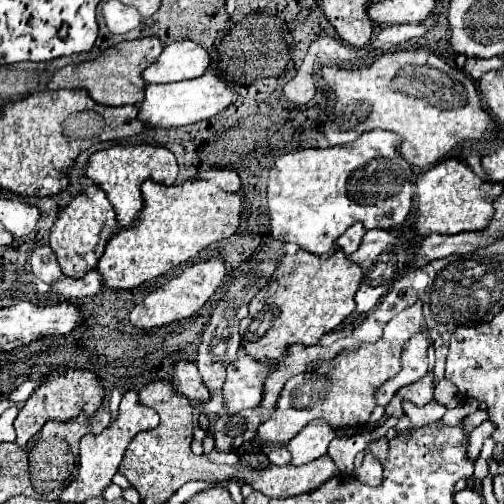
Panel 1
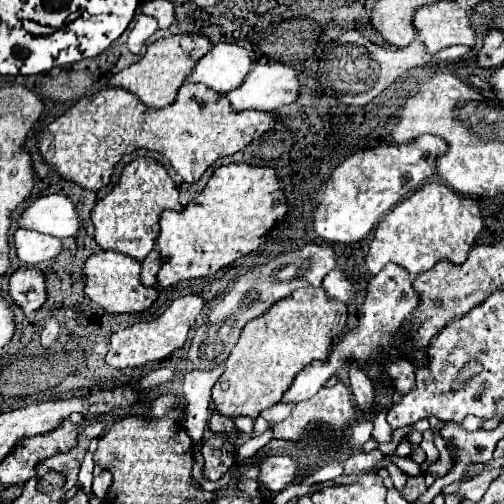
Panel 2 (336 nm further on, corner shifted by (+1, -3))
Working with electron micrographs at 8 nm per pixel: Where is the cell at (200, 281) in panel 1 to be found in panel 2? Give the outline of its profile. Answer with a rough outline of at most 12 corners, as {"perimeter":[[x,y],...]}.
{"perimeter":[[179,296],[159,318],[111,334],[105,358],[135,368],[171,356],[203,310]]}

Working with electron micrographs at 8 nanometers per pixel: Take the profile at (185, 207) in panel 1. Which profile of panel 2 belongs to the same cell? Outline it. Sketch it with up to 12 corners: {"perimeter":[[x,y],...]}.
{"perimeter":[[227,164],[161,214],[165,288],[257,250],[285,212],[273,168]]}

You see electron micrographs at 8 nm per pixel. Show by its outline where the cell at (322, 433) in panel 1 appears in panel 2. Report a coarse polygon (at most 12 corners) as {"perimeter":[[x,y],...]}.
{"perimeter":[[287,454],[259,460],[259,482],[273,492],[293,484],[297,462]]}

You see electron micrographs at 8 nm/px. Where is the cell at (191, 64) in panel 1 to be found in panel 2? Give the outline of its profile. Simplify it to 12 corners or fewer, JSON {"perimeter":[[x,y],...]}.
{"perimeter":[[219,42],[187,82],[233,90],[249,70],[245,48]]}

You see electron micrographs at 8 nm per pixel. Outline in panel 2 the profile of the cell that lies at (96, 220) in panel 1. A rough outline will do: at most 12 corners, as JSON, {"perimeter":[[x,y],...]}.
{"perimeter":[[113,250],[85,260],[85,294],[107,312],[141,312],[157,290]]}

